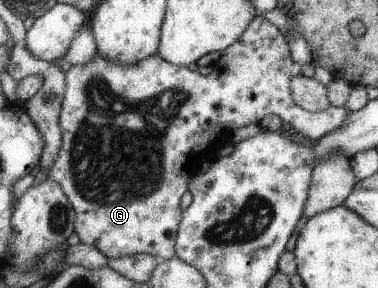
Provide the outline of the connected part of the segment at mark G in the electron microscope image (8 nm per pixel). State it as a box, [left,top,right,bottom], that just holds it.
[49,16,348,261]

